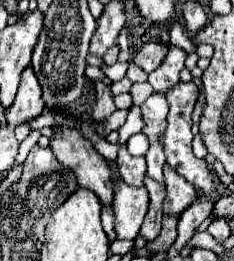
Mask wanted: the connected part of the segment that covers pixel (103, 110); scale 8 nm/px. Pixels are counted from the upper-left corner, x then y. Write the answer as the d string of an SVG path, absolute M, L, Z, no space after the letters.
M97 81L95 83L95 89L97 89L97 93L95 93L95 107L93 107L93 121L97 121L97 123L103 123L117 107L115 107L115 103L113 103L113 95L111 95L111 89L105 85L105 83L101 83L101 81Z

